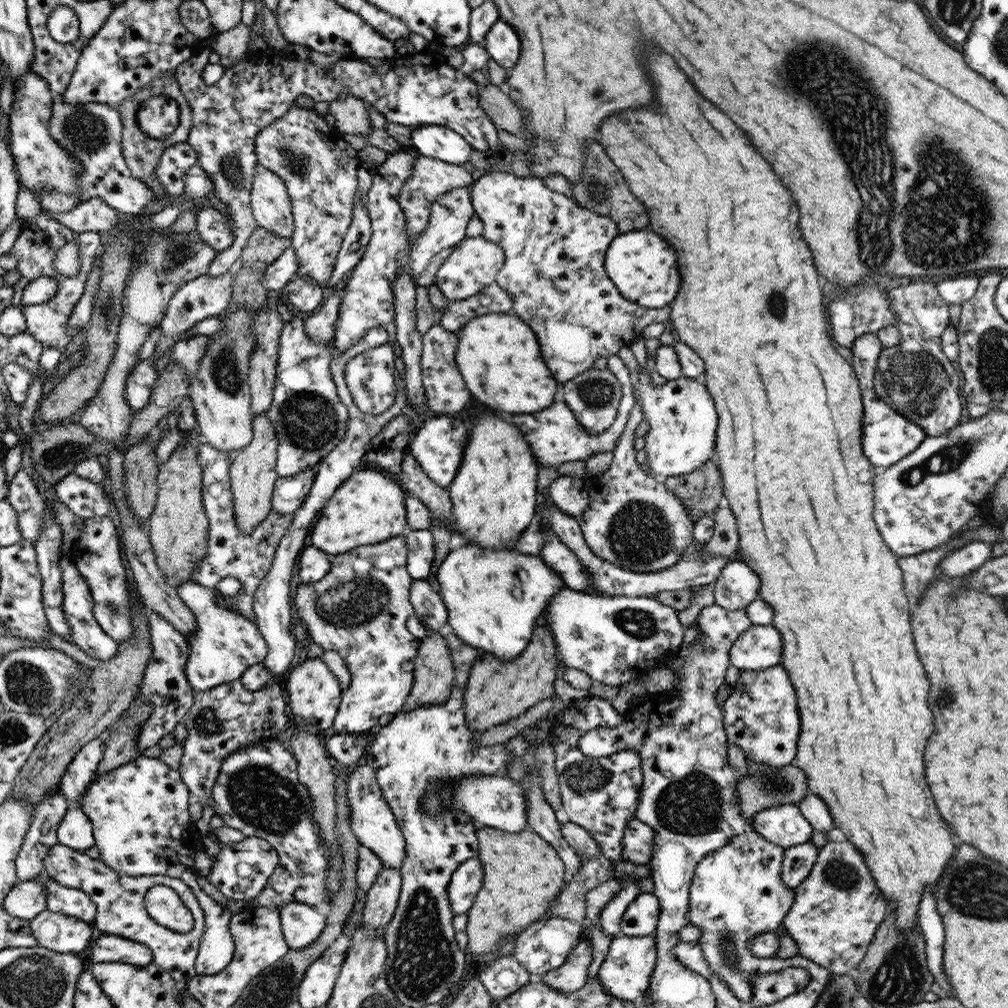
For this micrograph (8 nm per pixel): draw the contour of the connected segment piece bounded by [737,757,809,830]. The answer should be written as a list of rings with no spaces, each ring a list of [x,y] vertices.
[[[747,757],[746,762],[750,771],[750,777],[748,777],[748,775],[744,777],[738,775],[737,797],[740,801],[741,815],[747,820],[749,830],[753,828],[753,818],[757,812],[781,804],[796,805],[809,792],[806,773],[796,764],[784,766],[782,768],[774,768],[773,766],[765,766],[765,764],[761,764],[761,762],[751,762],[751,760],[747,760]]]

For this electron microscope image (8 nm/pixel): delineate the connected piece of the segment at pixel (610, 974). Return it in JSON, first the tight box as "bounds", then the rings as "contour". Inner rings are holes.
{"bounds":[597,935,657,1002],"contour":[[[619,935],[612,938],[608,952],[600,965],[597,979],[601,982],[604,990],[613,995],[613,998],[627,1000],[627,1002],[638,1002],[645,996],[649,988],[656,960],[657,942],[654,935]]]}

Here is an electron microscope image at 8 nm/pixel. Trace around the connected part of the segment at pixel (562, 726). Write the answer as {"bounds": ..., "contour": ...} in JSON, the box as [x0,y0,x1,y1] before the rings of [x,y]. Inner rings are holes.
{"bounds":[551,697,643,860],"contour":[[[584,697],[574,702],[571,711],[564,712],[560,722],[554,720],[552,726],[551,744],[555,756],[555,769],[557,772],[557,781],[559,784],[559,795],[561,803],[569,816],[569,821],[579,824],[585,828],[594,840],[600,845],[601,851],[608,860],[623,860],[622,854],[622,837],[628,821],[635,818],[641,784],[643,783],[643,774],[641,771],[640,755],[635,753],[621,753],[601,757],[586,756],[578,747],[578,741],[589,731],[600,729],[601,727],[616,728],[624,722],[625,716],[619,713],[610,700],[600,697]]]}

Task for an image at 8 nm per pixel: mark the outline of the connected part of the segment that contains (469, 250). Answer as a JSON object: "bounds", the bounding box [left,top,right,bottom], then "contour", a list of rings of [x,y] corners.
{"bounds":[435,235,505,301],"contour":[[[482,235],[477,237],[467,236],[454,246],[452,254],[438,269],[435,285],[438,286],[446,299],[461,301],[470,298],[495,282],[505,260],[504,251],[498,244],[488,242]]]}

